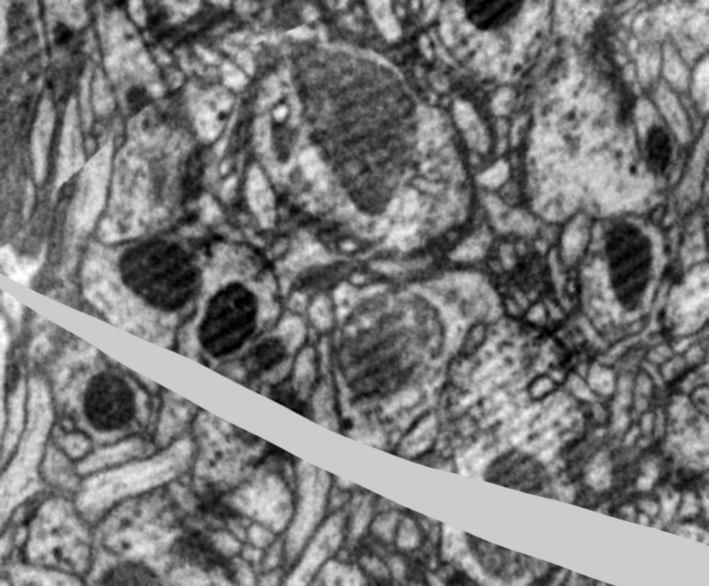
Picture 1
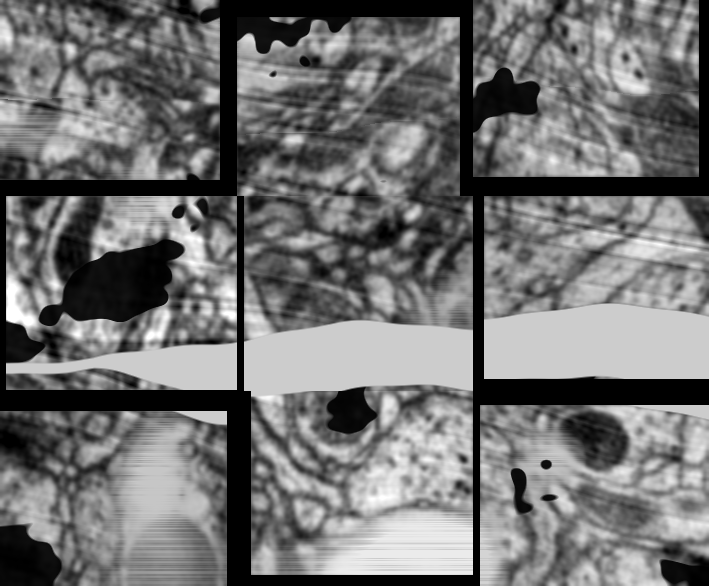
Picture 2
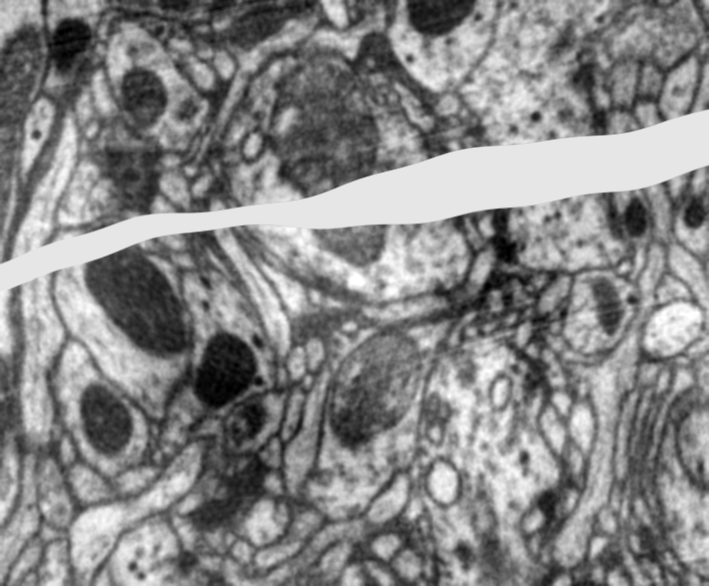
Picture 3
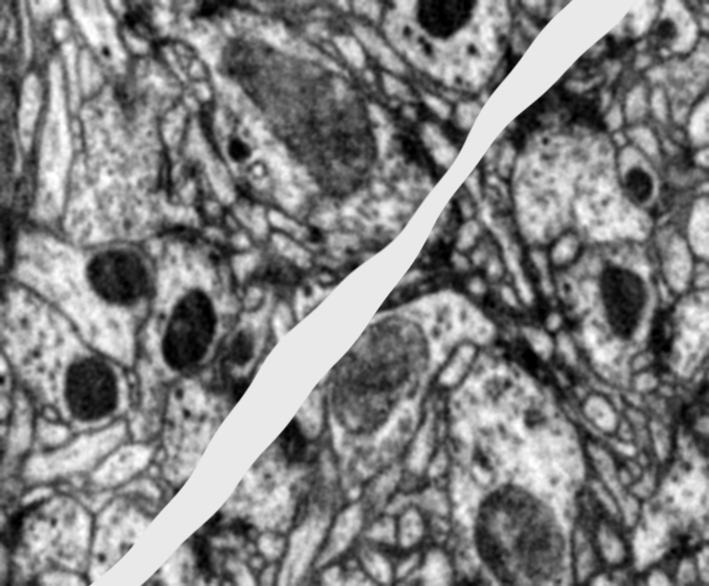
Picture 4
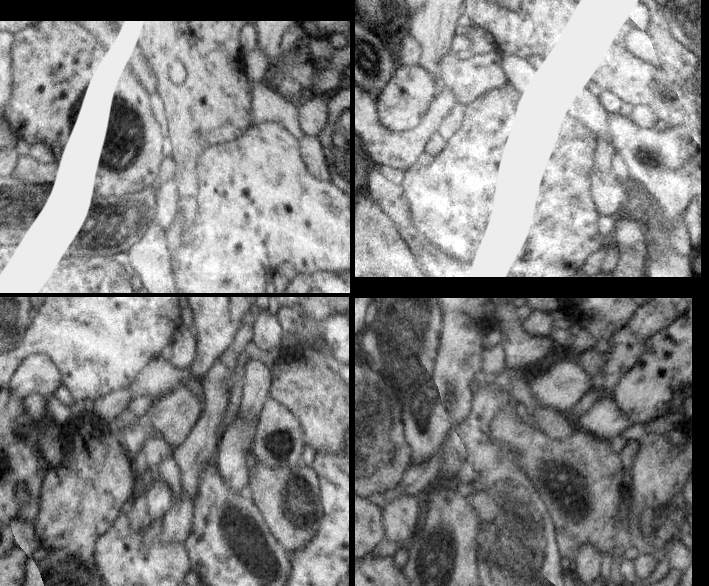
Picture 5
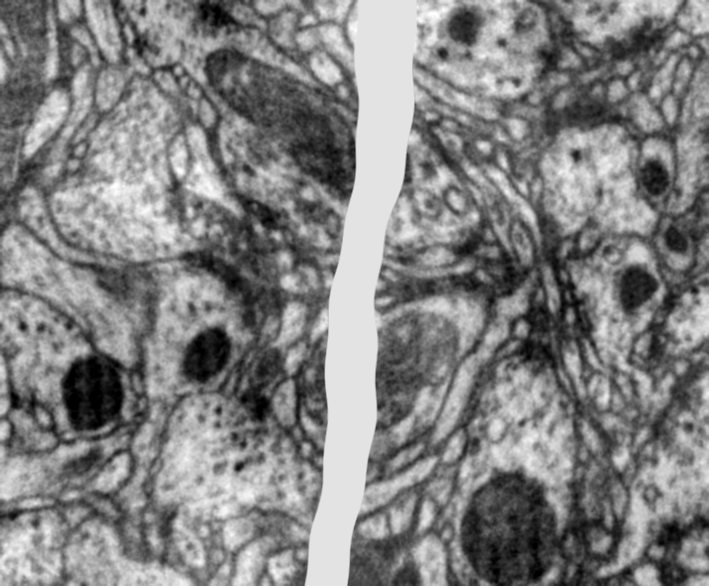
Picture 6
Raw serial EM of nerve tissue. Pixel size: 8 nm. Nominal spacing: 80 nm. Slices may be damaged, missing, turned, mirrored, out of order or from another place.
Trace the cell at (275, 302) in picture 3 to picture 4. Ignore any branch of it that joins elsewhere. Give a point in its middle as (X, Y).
(198, 154)

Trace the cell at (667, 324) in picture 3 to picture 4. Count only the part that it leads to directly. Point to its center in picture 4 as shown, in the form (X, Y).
(689, 332)

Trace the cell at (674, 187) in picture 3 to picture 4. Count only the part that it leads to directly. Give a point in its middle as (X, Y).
(703, 125)

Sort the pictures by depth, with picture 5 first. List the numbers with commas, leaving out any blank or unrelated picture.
5, 2, 6, 4, 1, 3

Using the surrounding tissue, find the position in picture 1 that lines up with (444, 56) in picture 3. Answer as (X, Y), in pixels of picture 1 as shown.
(500, 45)

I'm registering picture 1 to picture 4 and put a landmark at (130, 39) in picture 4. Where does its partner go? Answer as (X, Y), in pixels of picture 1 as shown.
(149, 48)

